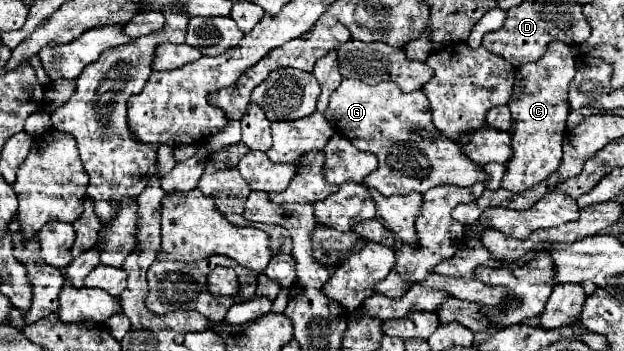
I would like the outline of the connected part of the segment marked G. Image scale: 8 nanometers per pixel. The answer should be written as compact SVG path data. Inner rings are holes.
M347 78L331 94L325 118L335 126L337 132L345 132L357 150L377 156L377 170L371 172L363 182L367 188L375 188L383 196L409 194L409 190L425 194L437 184L471 186L487 180L483 168L465 158L457 144L433 126L429 100L421 90L405 94L393 82L369 86ZM419 132L427 132L431 138L423 138Z

